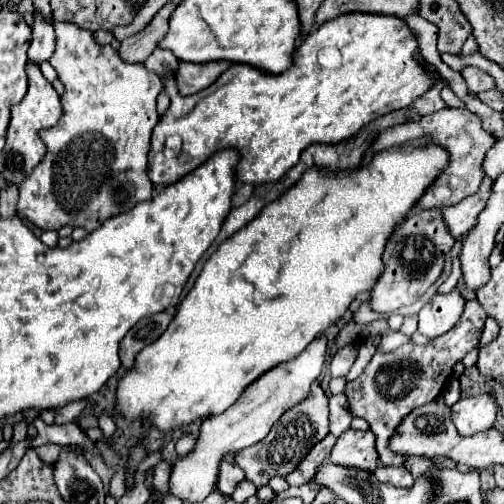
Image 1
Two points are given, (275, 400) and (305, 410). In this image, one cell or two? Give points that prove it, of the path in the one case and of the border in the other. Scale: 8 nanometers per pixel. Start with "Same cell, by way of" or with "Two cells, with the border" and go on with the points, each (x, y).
Two cells, with the border (247, 447), (263, 441), (276, 424), (276, 421), (288, 409), (295, 407), (300, 401), (303, 401), (309, 395), (312, 383), (315, 380), (320, 380)

